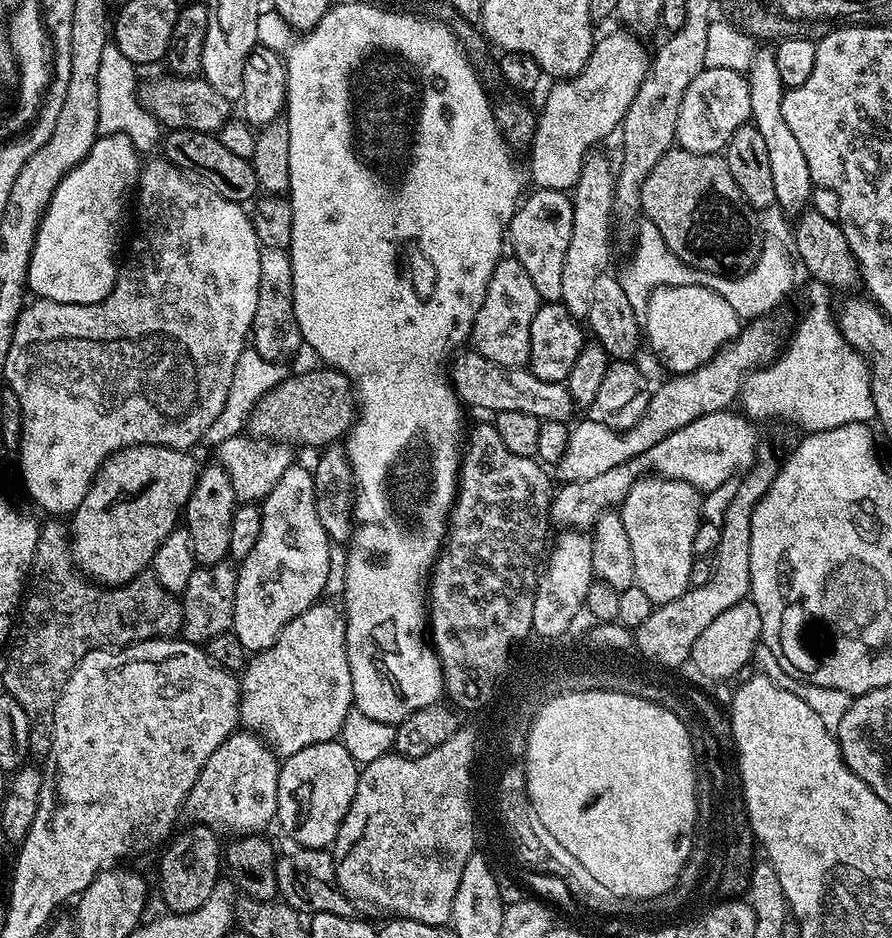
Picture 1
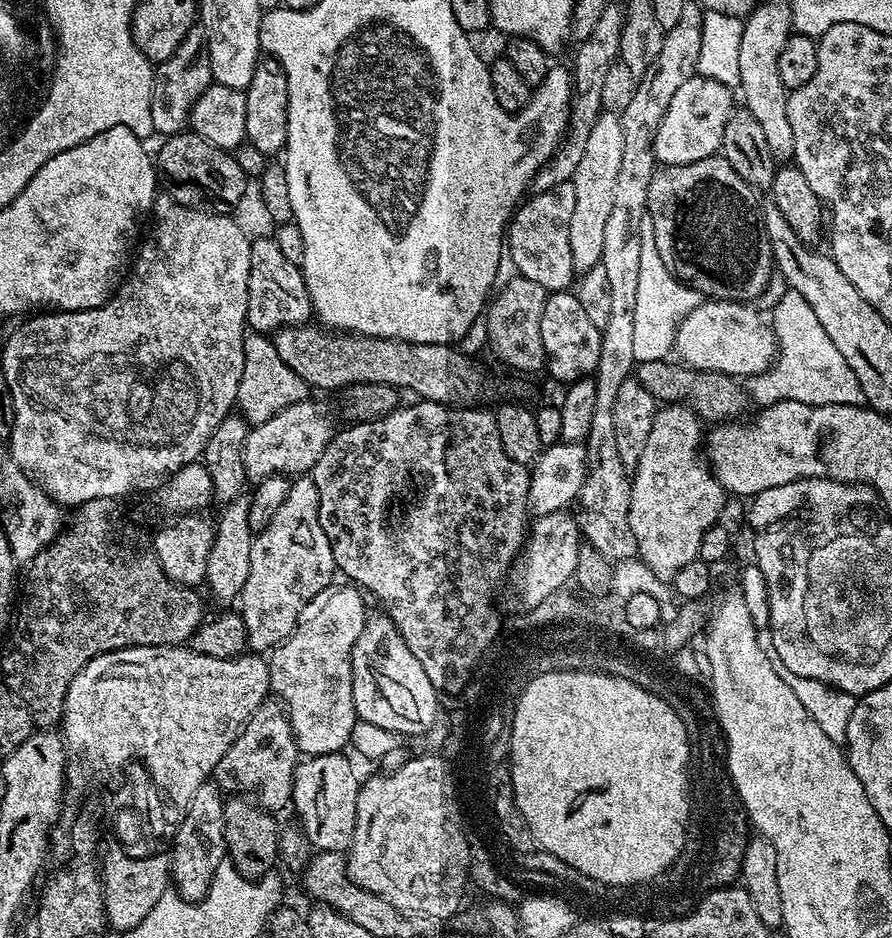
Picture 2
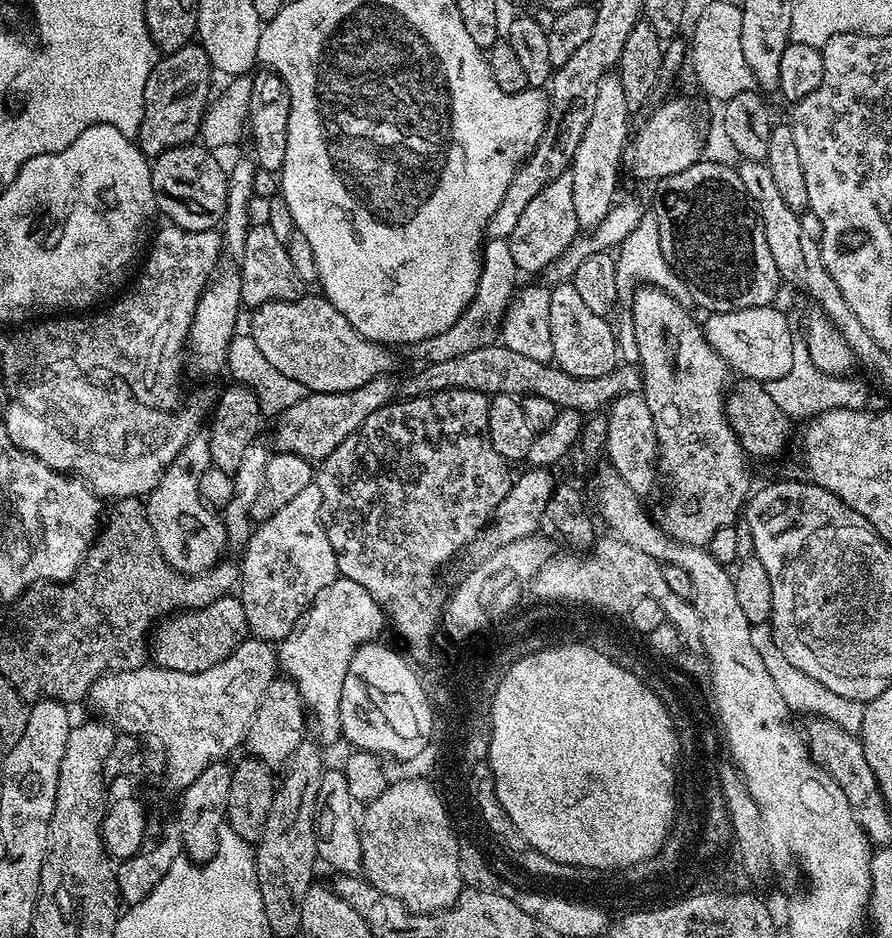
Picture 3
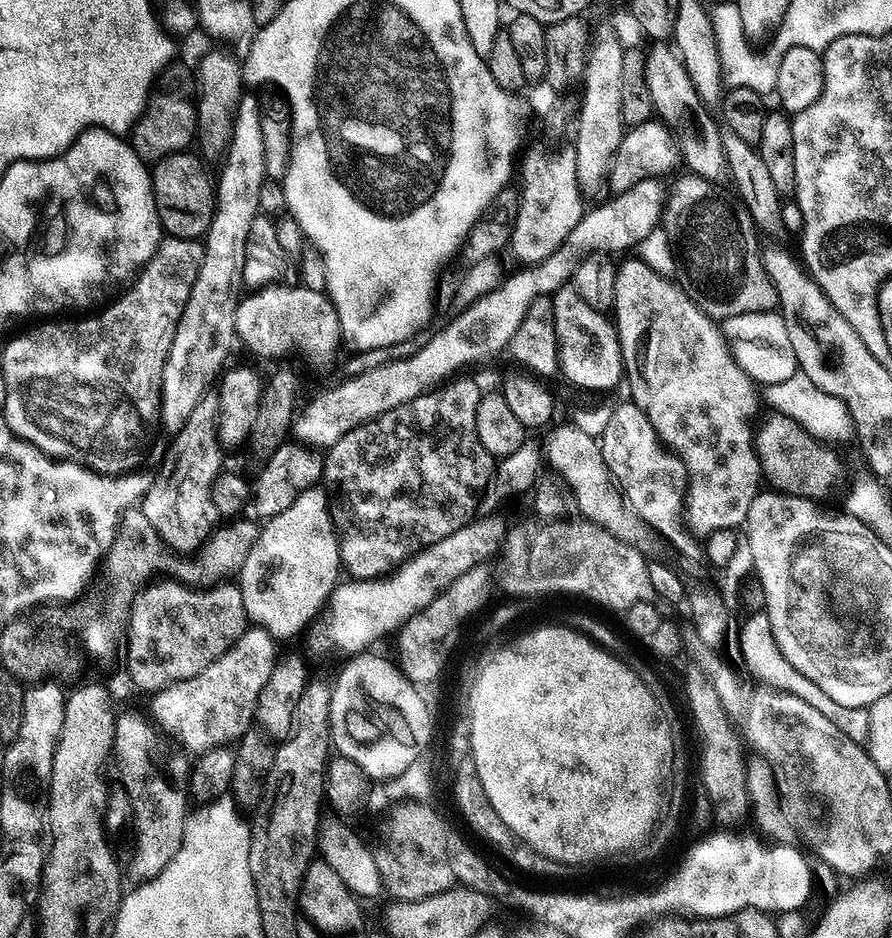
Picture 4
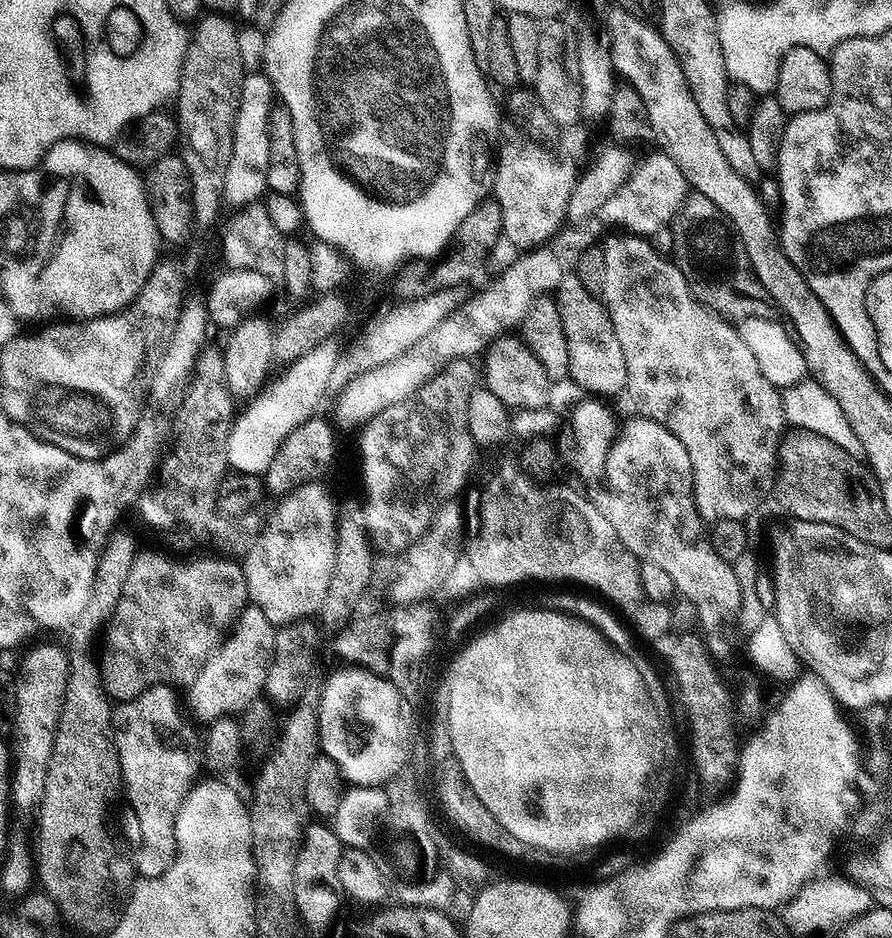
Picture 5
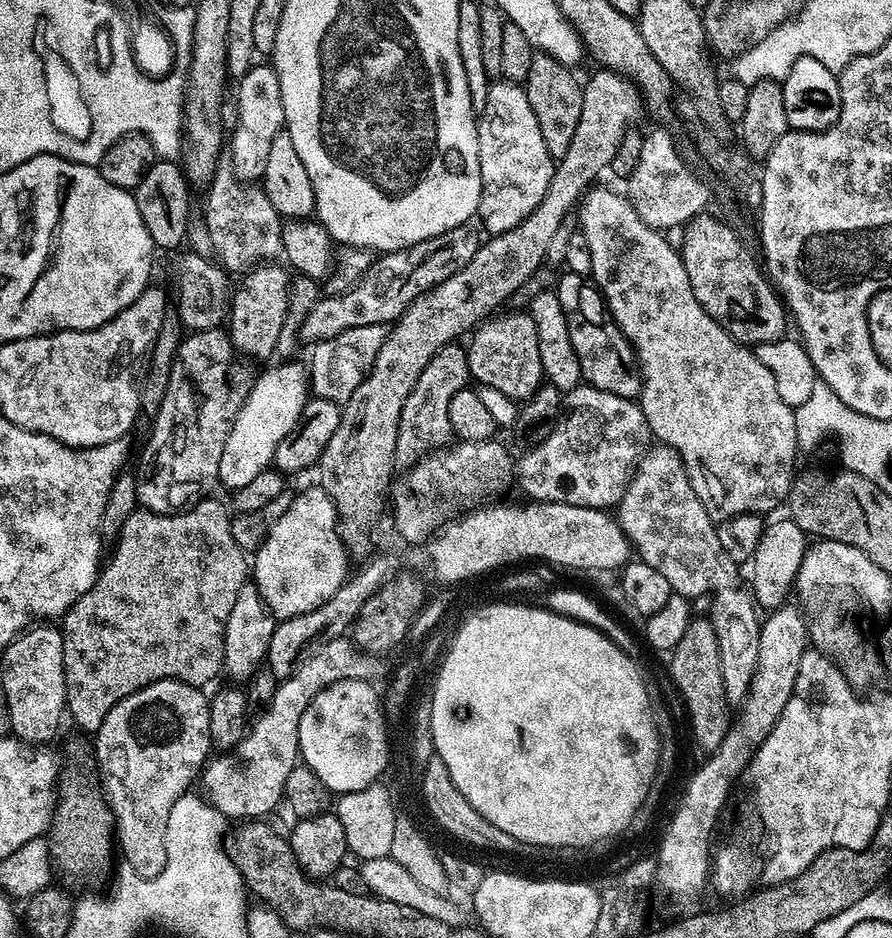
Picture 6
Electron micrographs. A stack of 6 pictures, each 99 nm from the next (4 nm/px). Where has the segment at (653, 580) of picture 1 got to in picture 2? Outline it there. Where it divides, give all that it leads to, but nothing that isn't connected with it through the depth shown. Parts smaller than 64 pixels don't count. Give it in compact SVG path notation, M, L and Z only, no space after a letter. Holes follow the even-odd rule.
M668 402L657 411L650 438L642 449L642 458L631 473L629 520L630 527L637 538L638 558L658 576L670 582L686 562L700 555L702 534L710 530L720 519L720 511L726 499L724 487L716 481L716 475L702 455L702 421L696 415L696 409L684 402Z

